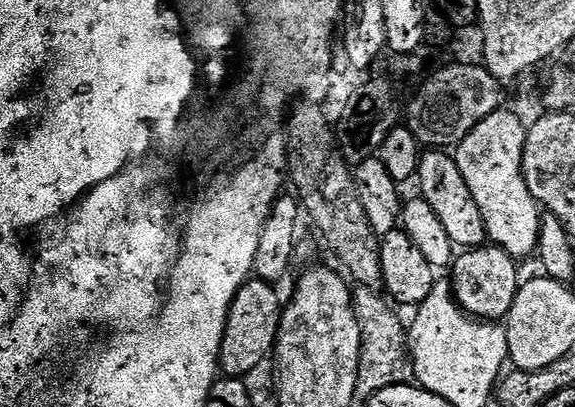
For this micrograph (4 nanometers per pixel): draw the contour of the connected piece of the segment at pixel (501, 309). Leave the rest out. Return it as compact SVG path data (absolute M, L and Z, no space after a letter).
M496 245L470 248L458 254L451 265L451 286L456 301L478 320L492 323L504 320L511 312L521 284L516 265L516 260Z

